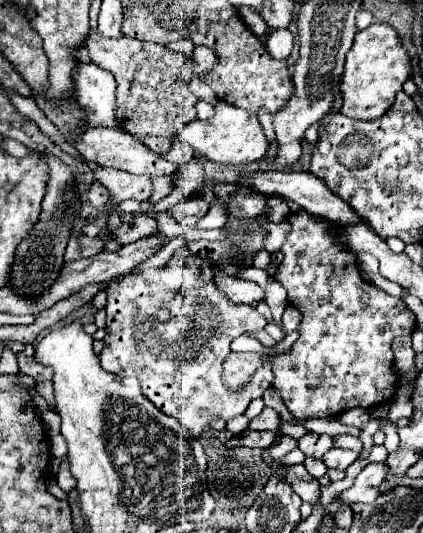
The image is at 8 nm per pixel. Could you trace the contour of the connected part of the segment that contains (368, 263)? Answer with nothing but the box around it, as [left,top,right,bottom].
[357,255,403,297]

